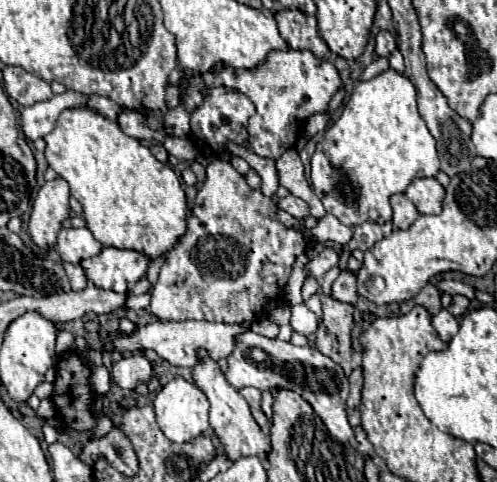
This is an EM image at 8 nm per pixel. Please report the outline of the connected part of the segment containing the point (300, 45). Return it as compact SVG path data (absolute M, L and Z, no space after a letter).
M288 8L288 10L276 12L274 18L278 22L278 30L280 30L282 38L290 44L290 48L308 50L316 58L322 58L322 60L330 58L330 48L320 38L314 16L306 16L300 10L290 10Z

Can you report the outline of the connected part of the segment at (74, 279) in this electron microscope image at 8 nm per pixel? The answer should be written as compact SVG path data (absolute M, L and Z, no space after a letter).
M62 260L62 266L64 266L64 270L66 270L68 278L70 278L72 290L84 290L86 284L88 284L88 280L86 280L86 276L84 276L82 266L78 266L78 264L70 264L70 262L64 262L64 260Z

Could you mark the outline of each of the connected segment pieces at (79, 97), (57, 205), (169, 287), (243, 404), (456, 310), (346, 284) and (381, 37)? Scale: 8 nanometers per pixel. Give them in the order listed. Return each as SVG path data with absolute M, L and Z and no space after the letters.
M66 90L64 94L56 94L52 100L38 102L26 106L22 110L22 132L28 140L38 140L50 134L56 126L56 120L62 110L66 108L86 108L88 96L76 90Z
M64 178L46 182L34 204L28 222L28 234L32 242L40 248L50 248L56 244L56 236L62 228L62 222L70 216L70 188Z
M216 158L206 172L208 178L198 190L188 230L166 256L146 310L158 320L252 324L282 306L284 286L296 254L306 250L306 240L278 222L272 198L250 188L230 162Z
M198 350L200 356L200 364L196 364L192 368L192 376L196 386L208 396L210 400L210 426L216 432L218 440L224 444L224 454L230 462L244 458L244 456L266 456L270 452L270 438L268 434L264 434L258 426L258 422L254 420L248 402L240 396L240 392L236 388L232 388L224 374L220 372L218 364L214 360L208 358L208 354L204 350Z
M454 296L450 306L448 306L448 312L452 316L462 316L468 310L468 306L470 306L470 300L466 296Z
M340 272L336 282L332 284L332 298L346 302L346 304L356 304L358 294L356 294L356 278L350 272Z
M380 32L376 36L376 54L388 58L394 50L396 50L396 40L392 38L392 34L390 32Z

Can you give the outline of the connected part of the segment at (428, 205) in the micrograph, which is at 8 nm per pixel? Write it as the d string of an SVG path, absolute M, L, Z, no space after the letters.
M418 178L414 180L406 196L418 208L420 214L440 214L444 202L444 188L438 184L436 178Z

